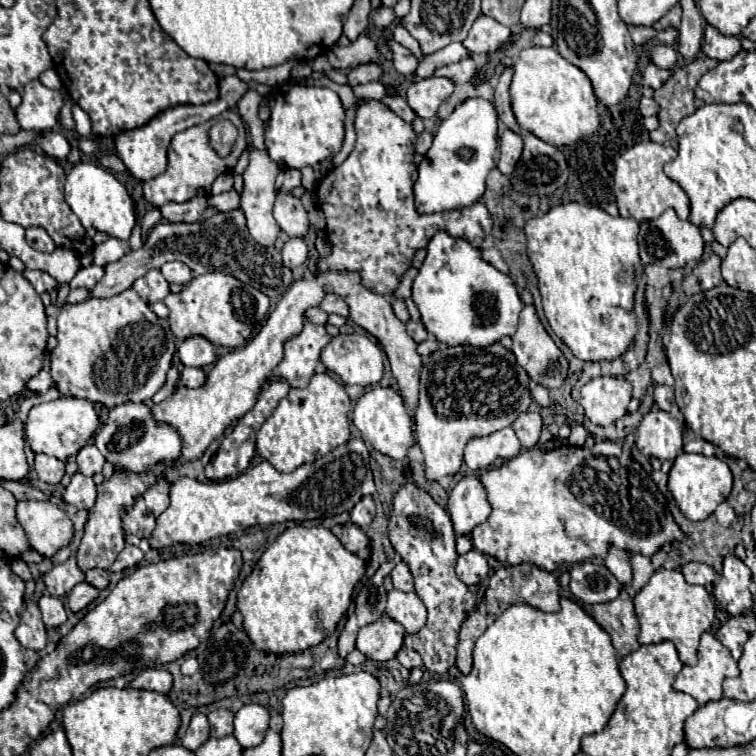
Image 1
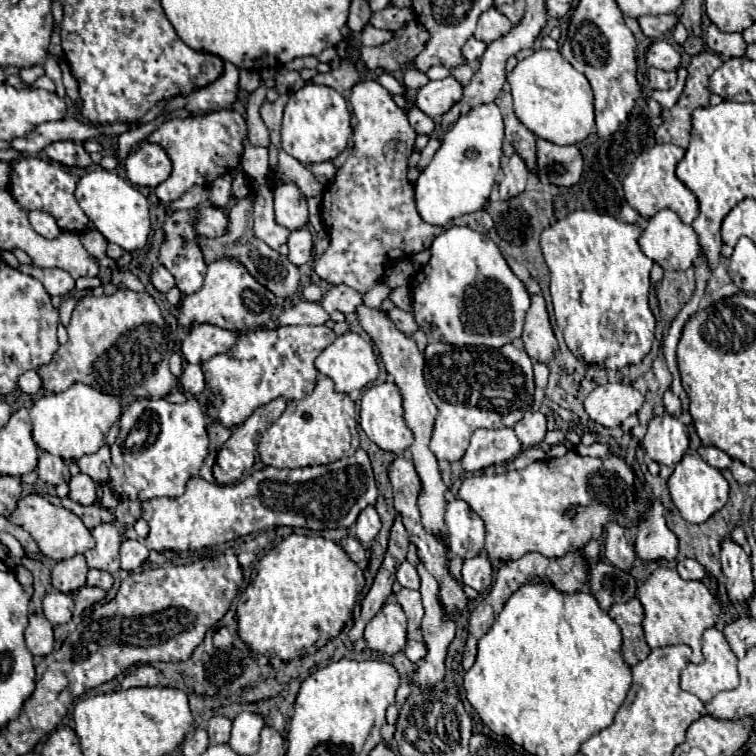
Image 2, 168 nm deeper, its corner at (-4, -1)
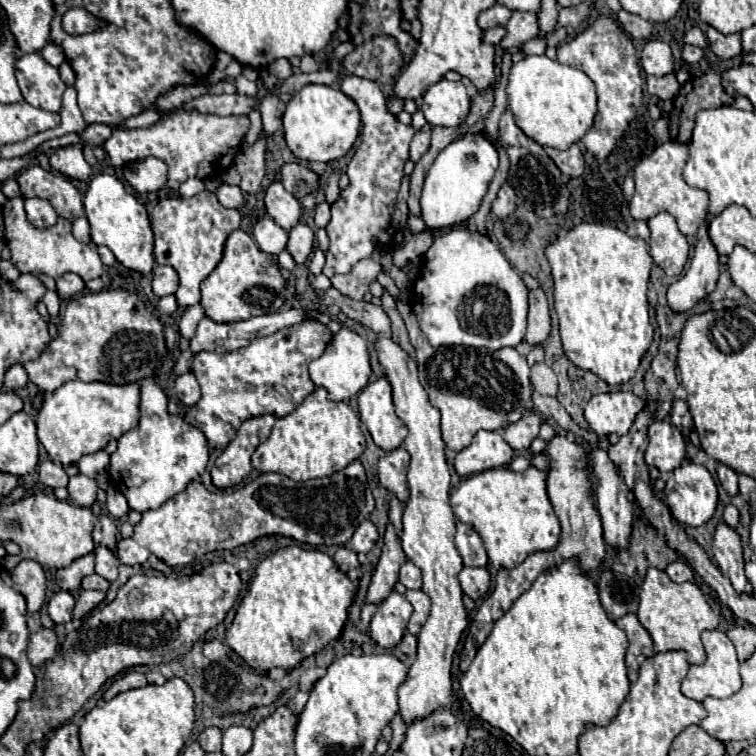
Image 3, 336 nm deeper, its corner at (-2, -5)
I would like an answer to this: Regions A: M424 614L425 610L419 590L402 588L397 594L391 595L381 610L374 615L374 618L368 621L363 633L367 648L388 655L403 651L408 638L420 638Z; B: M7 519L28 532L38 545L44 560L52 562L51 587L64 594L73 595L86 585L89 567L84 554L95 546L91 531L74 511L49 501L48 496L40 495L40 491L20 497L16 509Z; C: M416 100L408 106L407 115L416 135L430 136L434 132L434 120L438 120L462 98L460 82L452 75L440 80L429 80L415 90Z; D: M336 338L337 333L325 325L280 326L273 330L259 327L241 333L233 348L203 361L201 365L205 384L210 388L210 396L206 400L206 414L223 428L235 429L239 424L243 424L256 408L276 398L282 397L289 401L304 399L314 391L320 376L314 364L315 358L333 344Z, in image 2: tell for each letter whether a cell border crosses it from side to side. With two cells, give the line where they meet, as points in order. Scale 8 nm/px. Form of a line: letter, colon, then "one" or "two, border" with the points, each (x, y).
A: two, border (390, 598), (403, 609), (406, 617), (406, 635), (408, 637)
B: two, border (83, 554), (76, 553), (71, 557), (60, 559), (53, 563)
C: two, border (413, 104), (423, 111), (433, 120)
D: one

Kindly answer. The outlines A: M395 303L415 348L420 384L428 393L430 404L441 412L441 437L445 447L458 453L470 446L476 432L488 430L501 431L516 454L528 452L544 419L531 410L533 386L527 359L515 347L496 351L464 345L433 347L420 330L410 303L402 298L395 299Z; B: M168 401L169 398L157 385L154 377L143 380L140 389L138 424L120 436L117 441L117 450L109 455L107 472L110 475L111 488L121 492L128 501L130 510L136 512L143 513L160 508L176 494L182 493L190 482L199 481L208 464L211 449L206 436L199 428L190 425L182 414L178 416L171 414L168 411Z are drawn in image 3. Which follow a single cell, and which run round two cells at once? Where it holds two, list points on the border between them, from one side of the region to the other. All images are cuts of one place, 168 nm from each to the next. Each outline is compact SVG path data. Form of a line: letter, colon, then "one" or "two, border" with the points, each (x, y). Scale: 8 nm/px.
A: two, border (530, 409), (516, 421), (509, 423), (501, 431)
B: one

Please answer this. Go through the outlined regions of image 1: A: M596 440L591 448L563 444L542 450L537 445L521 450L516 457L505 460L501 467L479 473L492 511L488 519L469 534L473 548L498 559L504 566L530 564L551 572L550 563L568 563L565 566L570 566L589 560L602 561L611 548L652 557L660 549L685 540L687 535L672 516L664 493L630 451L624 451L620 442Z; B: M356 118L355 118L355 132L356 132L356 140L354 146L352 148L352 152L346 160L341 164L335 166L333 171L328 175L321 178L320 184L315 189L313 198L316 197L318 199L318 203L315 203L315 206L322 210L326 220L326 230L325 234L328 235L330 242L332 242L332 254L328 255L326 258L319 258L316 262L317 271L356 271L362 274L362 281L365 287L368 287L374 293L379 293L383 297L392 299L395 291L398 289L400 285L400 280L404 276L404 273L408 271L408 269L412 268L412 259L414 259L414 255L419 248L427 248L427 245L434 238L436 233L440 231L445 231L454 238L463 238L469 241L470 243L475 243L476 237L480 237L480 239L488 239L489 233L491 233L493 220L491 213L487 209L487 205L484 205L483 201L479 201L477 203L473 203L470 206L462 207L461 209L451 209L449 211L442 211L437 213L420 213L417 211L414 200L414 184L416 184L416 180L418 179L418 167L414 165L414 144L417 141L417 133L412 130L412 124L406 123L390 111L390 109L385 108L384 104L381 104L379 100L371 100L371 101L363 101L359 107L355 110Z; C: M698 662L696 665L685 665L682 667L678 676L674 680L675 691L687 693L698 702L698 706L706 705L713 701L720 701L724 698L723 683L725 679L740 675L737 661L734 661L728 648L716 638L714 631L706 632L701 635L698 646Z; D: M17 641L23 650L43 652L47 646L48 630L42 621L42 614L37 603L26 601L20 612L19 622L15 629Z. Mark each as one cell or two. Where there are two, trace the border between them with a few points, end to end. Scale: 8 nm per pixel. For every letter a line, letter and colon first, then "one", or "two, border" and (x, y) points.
A: one
B: one
C: one
D: one

